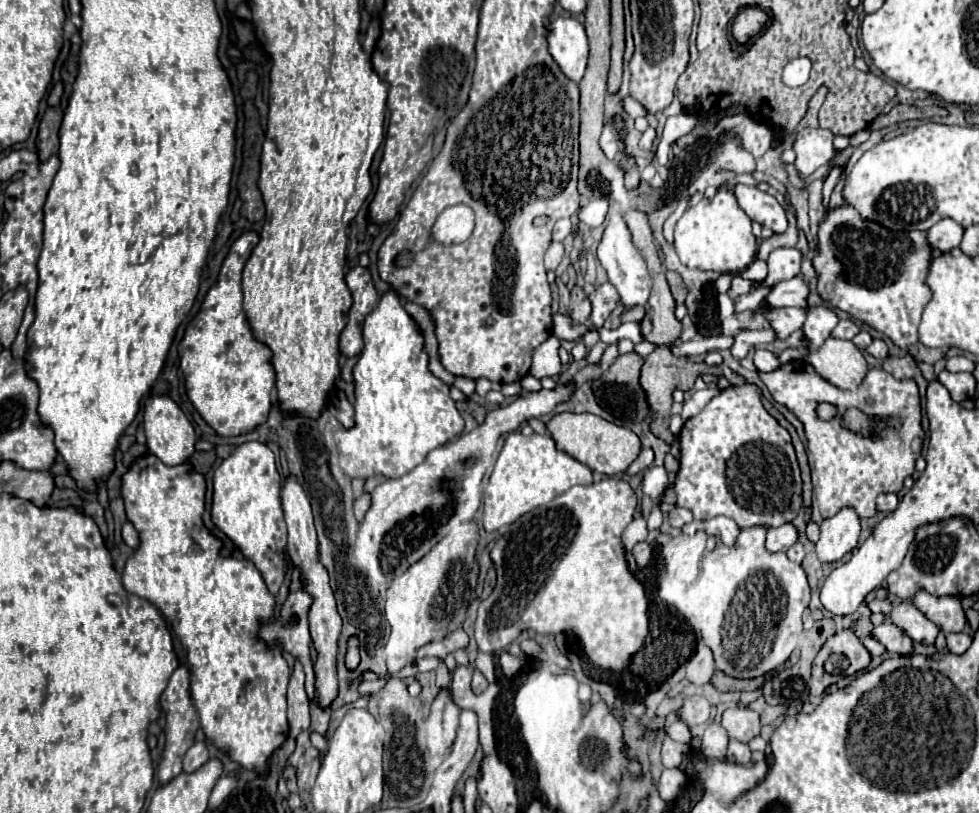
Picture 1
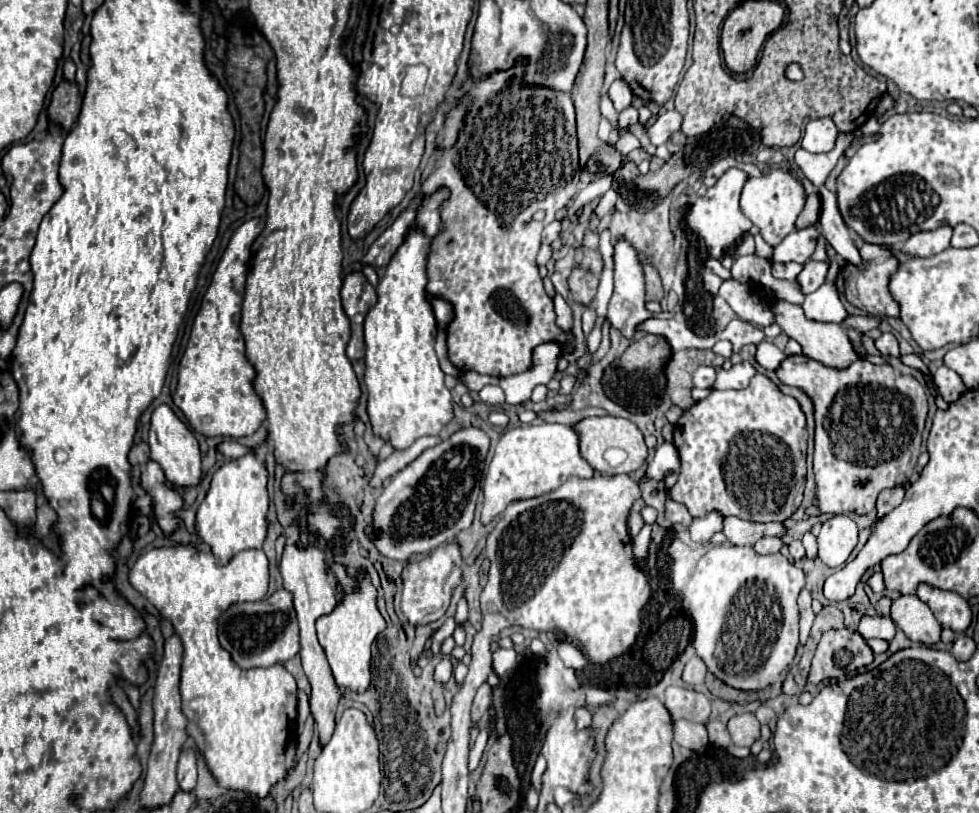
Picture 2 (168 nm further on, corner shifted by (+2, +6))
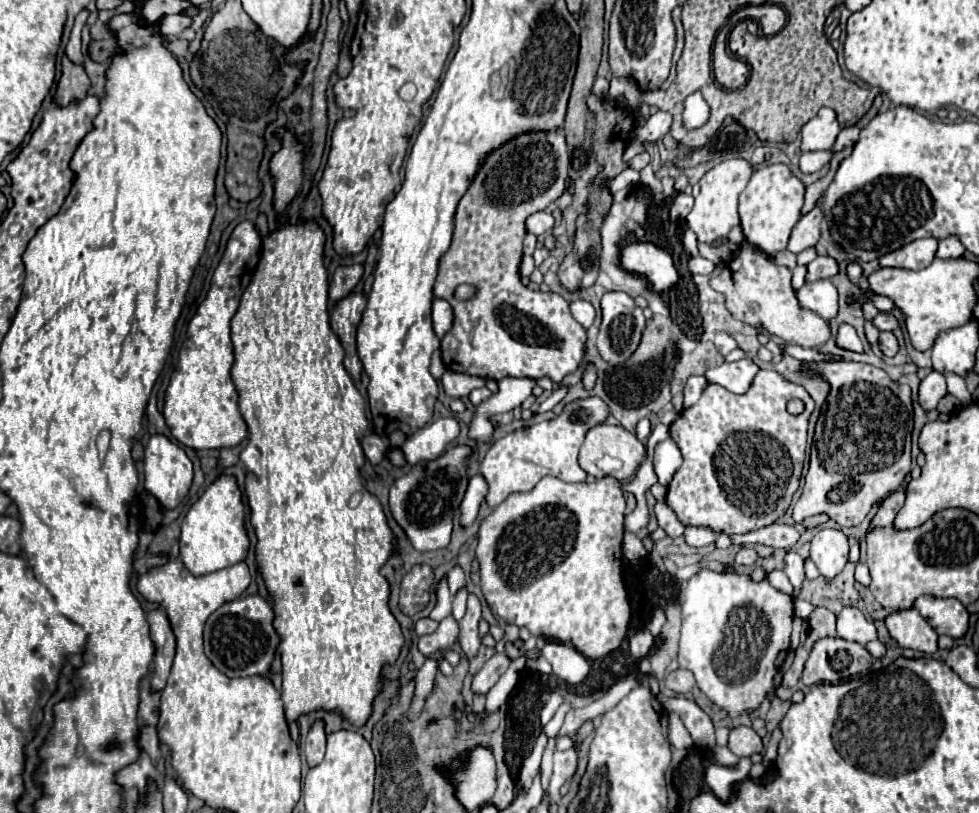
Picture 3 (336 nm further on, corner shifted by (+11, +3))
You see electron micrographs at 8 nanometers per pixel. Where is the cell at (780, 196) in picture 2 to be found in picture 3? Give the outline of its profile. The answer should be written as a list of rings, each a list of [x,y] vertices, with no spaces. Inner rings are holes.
[[[765,164],[753,172],[747,188],[739,196],[739,216],[745,238],[763,252],[773,254],[785,250],[793,226],[801,218],[805,186],[785,164]]]

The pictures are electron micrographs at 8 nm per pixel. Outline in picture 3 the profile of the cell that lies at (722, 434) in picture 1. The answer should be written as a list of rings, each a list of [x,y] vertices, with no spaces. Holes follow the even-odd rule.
[[[759,370],[753,386],[745,394],[733,394],[719,384],[707,384],[701,400],[679,414],[671,424],[671,438],[677,442],[683,454],[683,466],[675,472],[673,482],[667,486],[667,504],[685,526],[705,526],[725,534],[745,534],[773,524],[785,514],[791,504],[805,462],[807,424],[815,408],[809,392],[783,378],[775,370]],[[789,398],[801,398],[805,412],[791,416],[785,410]]]

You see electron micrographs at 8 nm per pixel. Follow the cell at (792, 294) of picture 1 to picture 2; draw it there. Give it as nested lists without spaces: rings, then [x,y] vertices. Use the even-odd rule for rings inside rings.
[[[806,261],[804,269],[798,273],[796,283],[800,285],[800,291],[804,295],[816,291],[824,281],[826,281],[826,271],[828,271],[828,263],[820,263],[820,261]]]

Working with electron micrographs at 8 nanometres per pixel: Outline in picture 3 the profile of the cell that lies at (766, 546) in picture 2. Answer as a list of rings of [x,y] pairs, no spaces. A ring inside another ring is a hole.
[[[741,548],[741,550],[737,552],[737,556],[735,556],[735,562],[741,564],[741,566],[753,566],[757,558],[759,558],[759,556],[757,556],[757,552],[755,552],[753,548]]]

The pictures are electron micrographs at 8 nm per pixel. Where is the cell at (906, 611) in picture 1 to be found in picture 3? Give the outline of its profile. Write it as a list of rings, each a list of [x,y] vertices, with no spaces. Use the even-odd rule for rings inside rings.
[[[915,608],[889,614],[885,624],[891,638],[895,638],[901,648],[919,650],[923,654],[933,654],[937,650],[937,632],[921,618]]]

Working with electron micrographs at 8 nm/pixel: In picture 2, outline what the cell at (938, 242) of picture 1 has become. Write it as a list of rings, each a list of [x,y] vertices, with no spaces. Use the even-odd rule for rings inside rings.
[[[942,225],[934,231],[916,233],[914,237],[910,237],[904,243],[902,251],[910,253],[910,255],[918,255],[918,257],[932,257],[950,245],[950,237],[952,237],[952,227]]]

